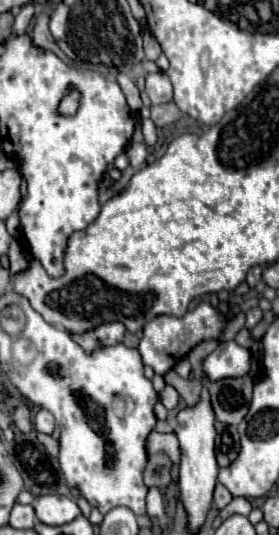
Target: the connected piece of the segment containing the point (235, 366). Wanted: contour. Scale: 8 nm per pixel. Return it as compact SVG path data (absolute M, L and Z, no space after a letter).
M220 341L218 347L204 361L204 375L208 381L246 375L250 369L250 351L236 341Z

